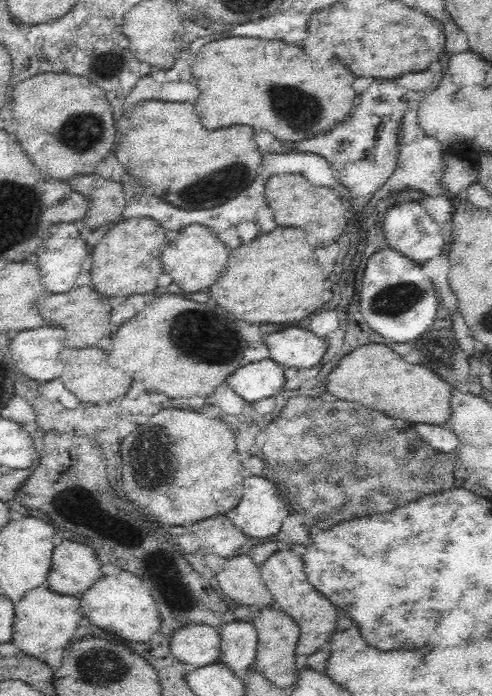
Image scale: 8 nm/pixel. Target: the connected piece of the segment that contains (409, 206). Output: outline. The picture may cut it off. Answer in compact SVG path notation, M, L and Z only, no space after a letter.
M414 200L388 206L383 219L383 232L389 248L420 265L439 256L445 244L440 226L427 214L426 208Z

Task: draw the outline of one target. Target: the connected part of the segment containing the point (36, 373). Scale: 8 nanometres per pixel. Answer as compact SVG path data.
M34 328L20 332L12 344L14 364L32 380L50 382L62 374L60 350L66 346L66 333L63 328Z

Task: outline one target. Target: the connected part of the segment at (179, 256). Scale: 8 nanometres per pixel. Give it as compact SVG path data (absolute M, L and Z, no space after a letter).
M190 224L180 230L180 235L174 242L168 242L162 250L162 264L166 274L174 279L173 284L180 286L184 292L201 292L216 282L218 272L224 268L228 260L228 248L218 242L217 234L207 227Z

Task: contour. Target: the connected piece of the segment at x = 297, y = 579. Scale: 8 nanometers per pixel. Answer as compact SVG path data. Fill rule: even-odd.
M285 546L271 554L260 566L260 574L264 584L271 592L274 605L288 616L291 616L301 628L300 640L297 642L296 656L311 655L330 637L334 630L336 608L334 604L318 594L318 590L310 586L304 572L303 557Z

